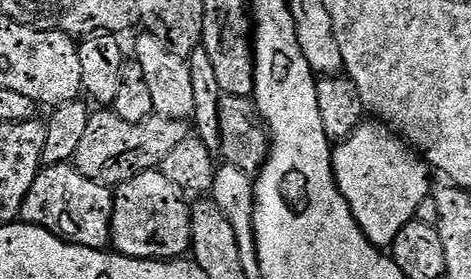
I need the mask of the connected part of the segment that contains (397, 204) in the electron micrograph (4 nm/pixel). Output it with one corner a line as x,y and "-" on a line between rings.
380,120
362,121
350,138
336,143
333,175
339,192
347,200
359,228
378,248
392,247
395,236
417,217
417,209
431,194
430,167
424,158

